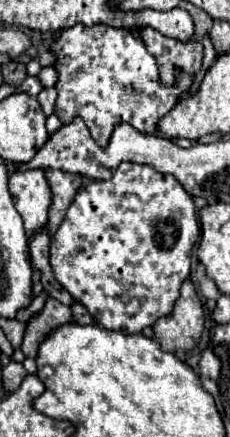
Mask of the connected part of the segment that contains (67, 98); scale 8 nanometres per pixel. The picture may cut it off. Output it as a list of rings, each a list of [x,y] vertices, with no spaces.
[[[78,23],[78,25],[62,31],[58,41],[52,45],[52,51],[56,53],[54,67],[60,75],[60,79],[56,83],[58,99],[56,99],[56,111],[54,113],[58,115],[58,119],[62,123],[70,123],[74,117],[82,117],[84,123],[88,125],[92,137],[100,145],[108,143],[114,125],[118,125],[120,121],[130,123],[138,131],[156,133],[158,119],[162,119],[176,105],[178,97],[182,93],[186,93],[188,87],[192,85],[192,77],[186,75],[184,71],[178,71],[178,75],[176,75],[178,83],[176,85],[172,85],[172,87],[162,85],[160,79],[158,79],[156,59],[146,51],[146,47],[140,39],[136,39],[130,31],[126,31],[122,27],[108,27],[104,23],[96,23],[96,25],[88,27],[88,25]]]

